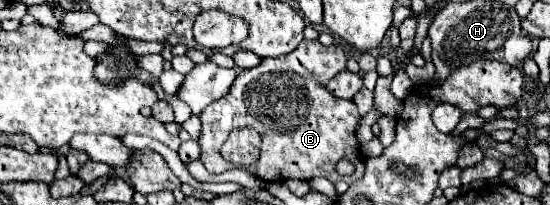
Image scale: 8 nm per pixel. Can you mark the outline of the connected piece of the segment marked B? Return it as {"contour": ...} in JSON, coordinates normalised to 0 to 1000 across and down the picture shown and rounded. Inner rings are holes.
{"contour":[[[549,195],[535,254],[502,273],[502,283],[484,283],[465,332],[436,351],[422,410],[422,439],[407,478],[375,517],[371,546],[364,556],[364,585],[367,585],[367,644],[360,673],[360,702],[367,732],[364,790],[385,849],[404,849],[418,829],[418,800],[411,800],[411,780],[400,761],[400,712],[407,702],[407,673],[425,624],[451,615],[451,624],[465,624],[480,693],[480,741],[473,751],[473,780],[465,780],[465,800],[455,810],[455,839],[484,888],[516,888],[527,868],[560,888],[575,859],[589,859],[604,898],[611,898],[615,878],[625,878],[633,898],[655,878],[662,859],[662,780],[651,751],[651,683],[644,654],[655,595],[647,507],[640,488],[615,488],[593,439],[593,400],[604,390],[625,332],[629,332],[629,263],[618,224],[585,224],[578,195]],[[618,771],[629,771],[644,800],[647,820],[644,849],[636,859],[615,849],[611,800]]]}

